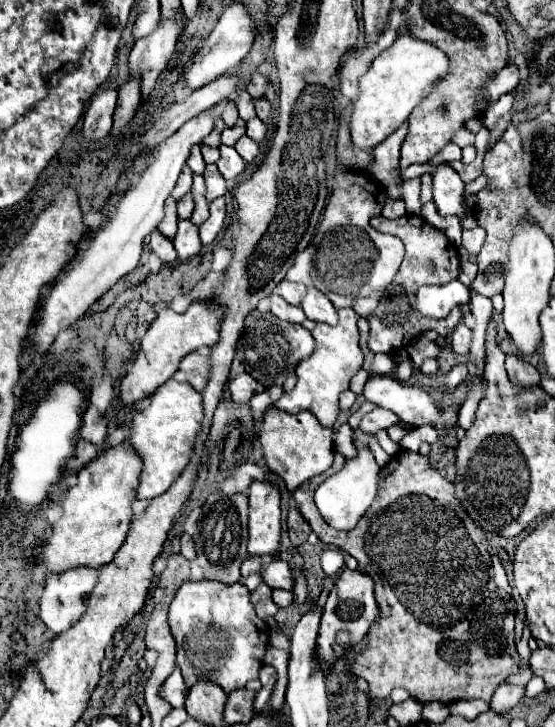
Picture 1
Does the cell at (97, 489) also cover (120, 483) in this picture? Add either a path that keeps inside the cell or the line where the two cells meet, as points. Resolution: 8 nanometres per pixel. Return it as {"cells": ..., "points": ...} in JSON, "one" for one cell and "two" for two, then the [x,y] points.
{"cells":"one","points":[[108,486]]}

